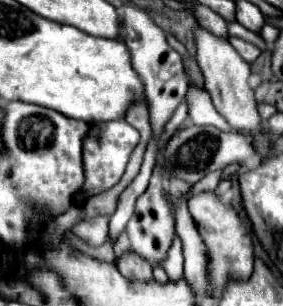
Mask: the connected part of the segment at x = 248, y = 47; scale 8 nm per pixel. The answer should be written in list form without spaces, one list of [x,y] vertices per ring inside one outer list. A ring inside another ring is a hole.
[[[229,36],[229,42],[233,44],[233,48],[241,54],[241,58],[245,58],[245,62],[255,62],[259,56],[261,56],[261,50],[255,46],[255,44],[251,44],[251,42],[247,42],[247,40],[243,40],[243,38],[237,38],[237,36]]]

